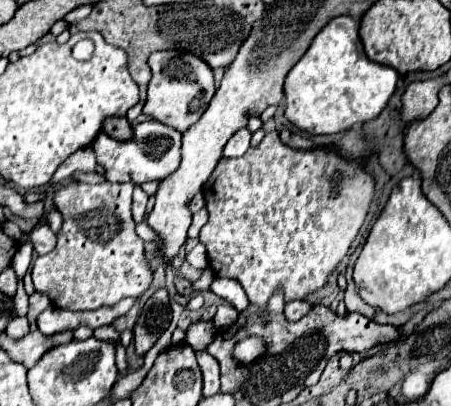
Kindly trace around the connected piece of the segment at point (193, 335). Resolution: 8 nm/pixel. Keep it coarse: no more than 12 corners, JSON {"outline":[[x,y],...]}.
{"outline":[[197,321],[187,331],[191,349],[205,349],[213,337],[213,325]]}

